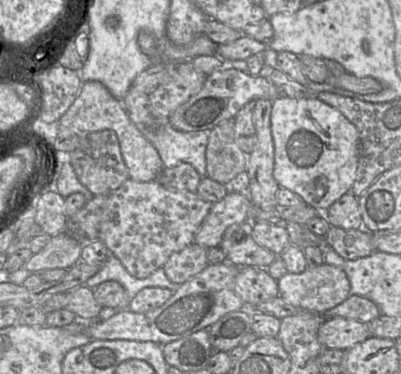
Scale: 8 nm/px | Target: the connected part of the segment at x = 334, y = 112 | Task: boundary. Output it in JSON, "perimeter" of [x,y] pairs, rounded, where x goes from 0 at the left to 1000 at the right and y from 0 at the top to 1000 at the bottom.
{"perimeter":[[[701,251],[681,267],[676,350],[683,377],[681,473],[701,503],[746,521],[756,537],[808,570],[850,524],[875,511],[895,433],[895,356],[845,294],[778,262],[731,262]]]}

